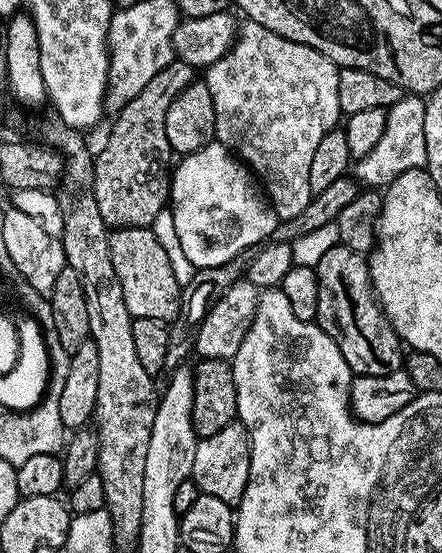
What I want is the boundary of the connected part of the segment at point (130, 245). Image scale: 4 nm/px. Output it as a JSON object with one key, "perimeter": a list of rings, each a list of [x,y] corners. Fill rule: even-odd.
{"perimeter":[[[118,227],[110,234],[111,261],[115,265],[115,274],[119,276],[119,285],[123,285],[123,301],[127,301],[127,309],[134,319],[151,317],[151,321],[163,321],[172,324],[181,311],[183,284],[175,281],[175,269],[171,269],[171,261],[163,245],[159,245],[159,237],[155,237],[152,227]]]}

